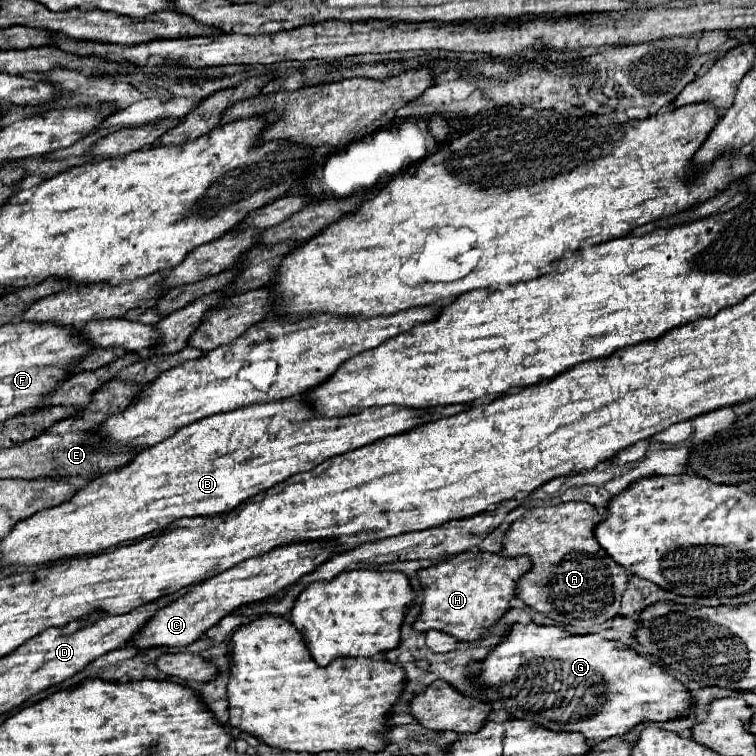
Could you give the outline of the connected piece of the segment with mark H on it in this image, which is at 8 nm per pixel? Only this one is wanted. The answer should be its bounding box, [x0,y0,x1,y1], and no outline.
[414,552,532,642]

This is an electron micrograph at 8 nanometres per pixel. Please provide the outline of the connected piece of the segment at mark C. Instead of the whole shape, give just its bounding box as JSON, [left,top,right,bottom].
[132,542,336,650]

